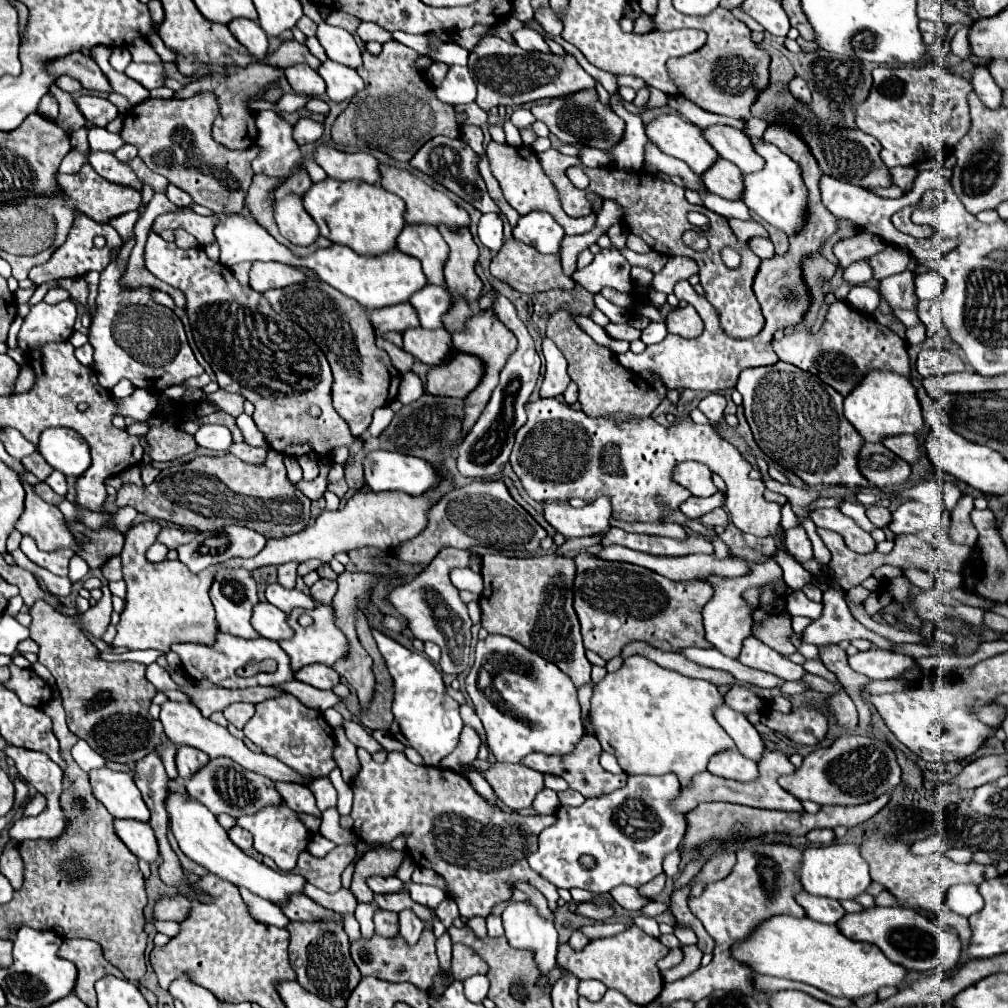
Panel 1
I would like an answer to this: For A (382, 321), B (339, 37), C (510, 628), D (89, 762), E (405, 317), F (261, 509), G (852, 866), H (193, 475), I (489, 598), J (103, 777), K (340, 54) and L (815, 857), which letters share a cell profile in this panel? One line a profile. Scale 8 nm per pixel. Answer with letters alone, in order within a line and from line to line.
A E
B K
C I
D
F H
G L
J

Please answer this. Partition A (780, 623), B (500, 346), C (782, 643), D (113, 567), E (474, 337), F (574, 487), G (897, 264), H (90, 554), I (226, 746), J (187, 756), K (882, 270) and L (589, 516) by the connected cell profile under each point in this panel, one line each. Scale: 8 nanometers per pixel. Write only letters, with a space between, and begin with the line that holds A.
A C
B E
D
F
G K
H
I
J
L

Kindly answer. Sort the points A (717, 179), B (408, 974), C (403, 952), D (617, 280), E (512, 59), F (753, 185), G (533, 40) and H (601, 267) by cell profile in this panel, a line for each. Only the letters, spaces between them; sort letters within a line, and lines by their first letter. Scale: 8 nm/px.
A
B C
D H
E
F
G

